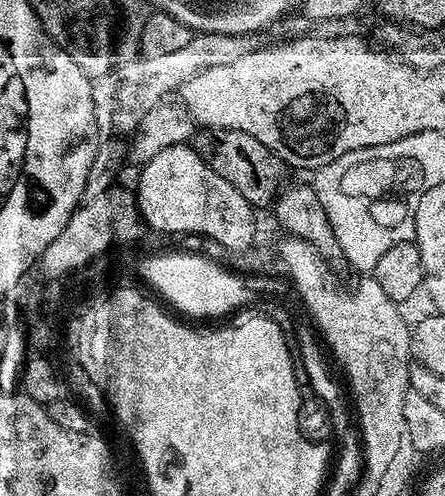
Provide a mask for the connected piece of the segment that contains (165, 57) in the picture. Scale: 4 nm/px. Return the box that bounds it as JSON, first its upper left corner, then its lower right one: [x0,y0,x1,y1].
[93,32,264,134]

